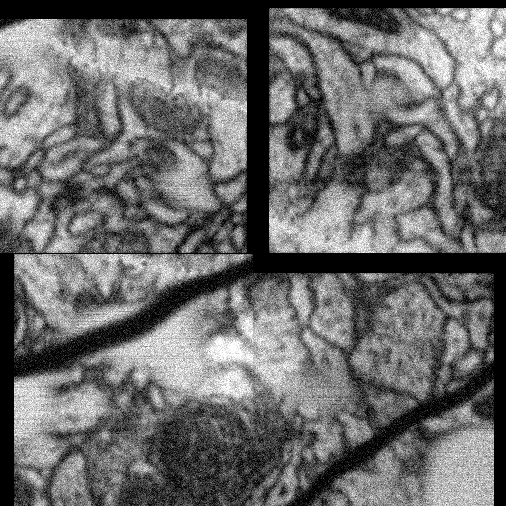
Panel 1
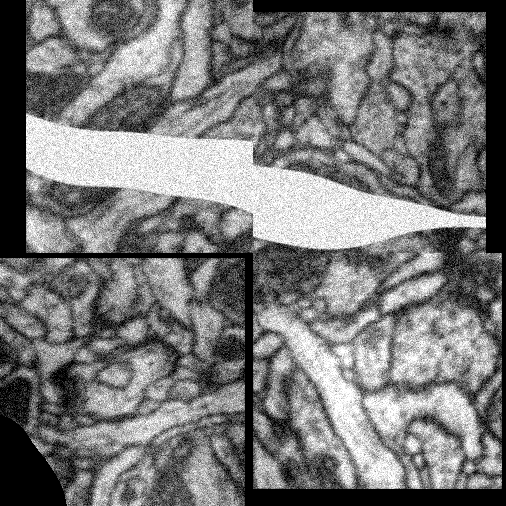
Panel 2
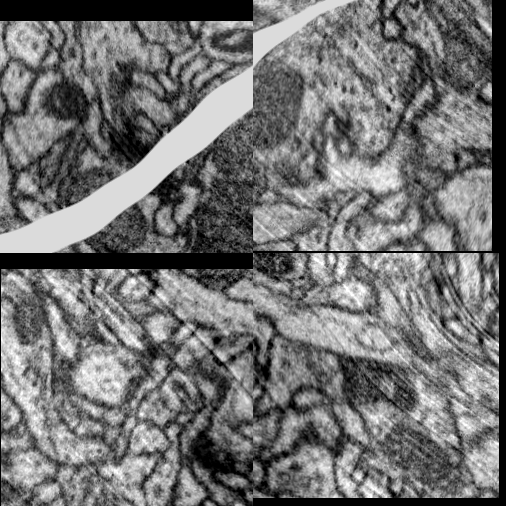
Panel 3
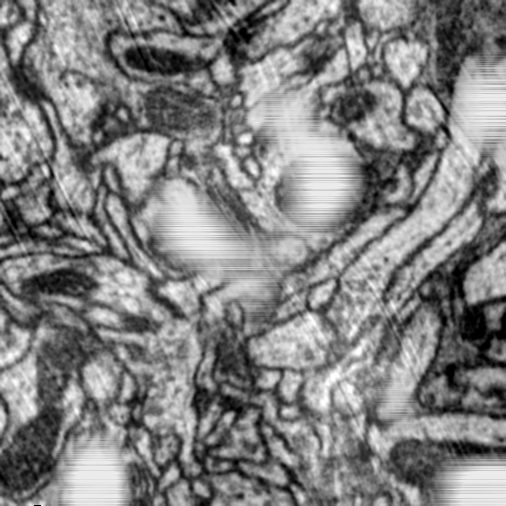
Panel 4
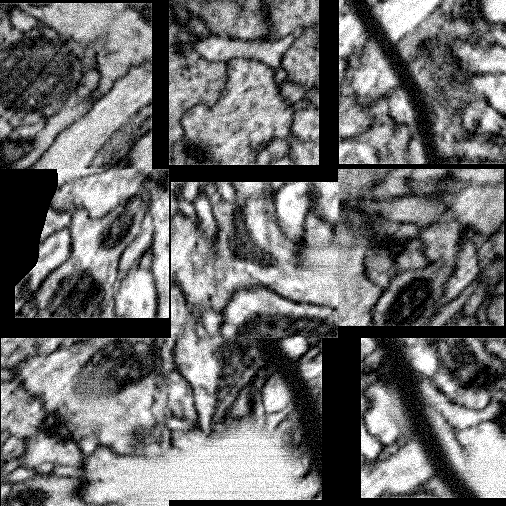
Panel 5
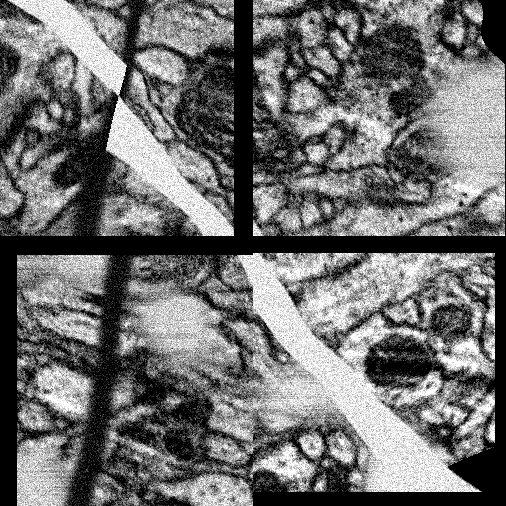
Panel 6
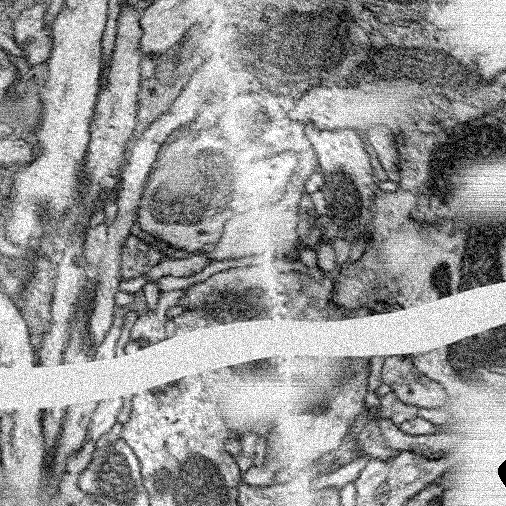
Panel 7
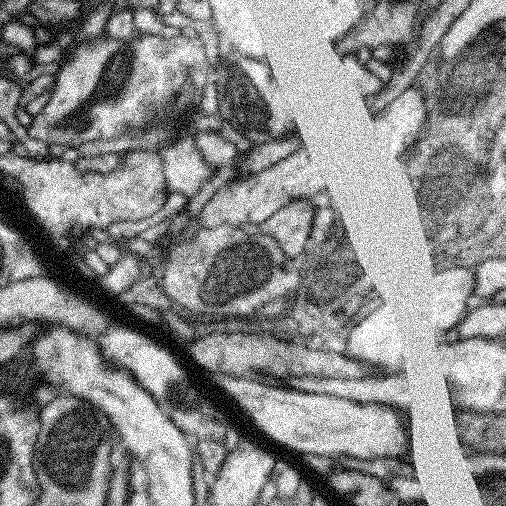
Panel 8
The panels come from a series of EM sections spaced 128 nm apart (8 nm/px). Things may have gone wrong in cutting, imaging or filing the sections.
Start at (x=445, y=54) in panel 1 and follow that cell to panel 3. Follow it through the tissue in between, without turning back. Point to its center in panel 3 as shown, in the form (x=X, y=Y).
(x=109, y=42)

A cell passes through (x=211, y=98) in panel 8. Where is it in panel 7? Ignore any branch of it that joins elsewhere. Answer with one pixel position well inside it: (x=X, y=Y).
(x=342, y=251)

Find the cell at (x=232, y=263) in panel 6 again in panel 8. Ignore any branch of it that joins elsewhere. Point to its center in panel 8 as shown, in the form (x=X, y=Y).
(x=146, y=293)

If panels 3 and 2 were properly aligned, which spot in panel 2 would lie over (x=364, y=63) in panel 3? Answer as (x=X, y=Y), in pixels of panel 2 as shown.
(x=449, y=303)

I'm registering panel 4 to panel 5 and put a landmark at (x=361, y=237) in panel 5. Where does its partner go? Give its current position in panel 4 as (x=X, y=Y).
(x=131, y=382)

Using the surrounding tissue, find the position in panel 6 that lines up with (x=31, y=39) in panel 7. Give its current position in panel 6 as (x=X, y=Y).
(x=120, y=500)

